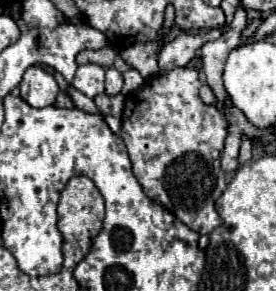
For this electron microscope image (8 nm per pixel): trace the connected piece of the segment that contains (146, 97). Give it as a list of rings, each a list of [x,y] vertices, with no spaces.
[[[174,68],[148,78],[140,90],[126,96],[120,132],[124,132],[132,170],[144,194],[170,210],[190,230],[210,234],[222,224],[214,202],[228,186],[220,168],[228,120],[218,106],[200,100],[200,86],[202,82],[194,68]]]

